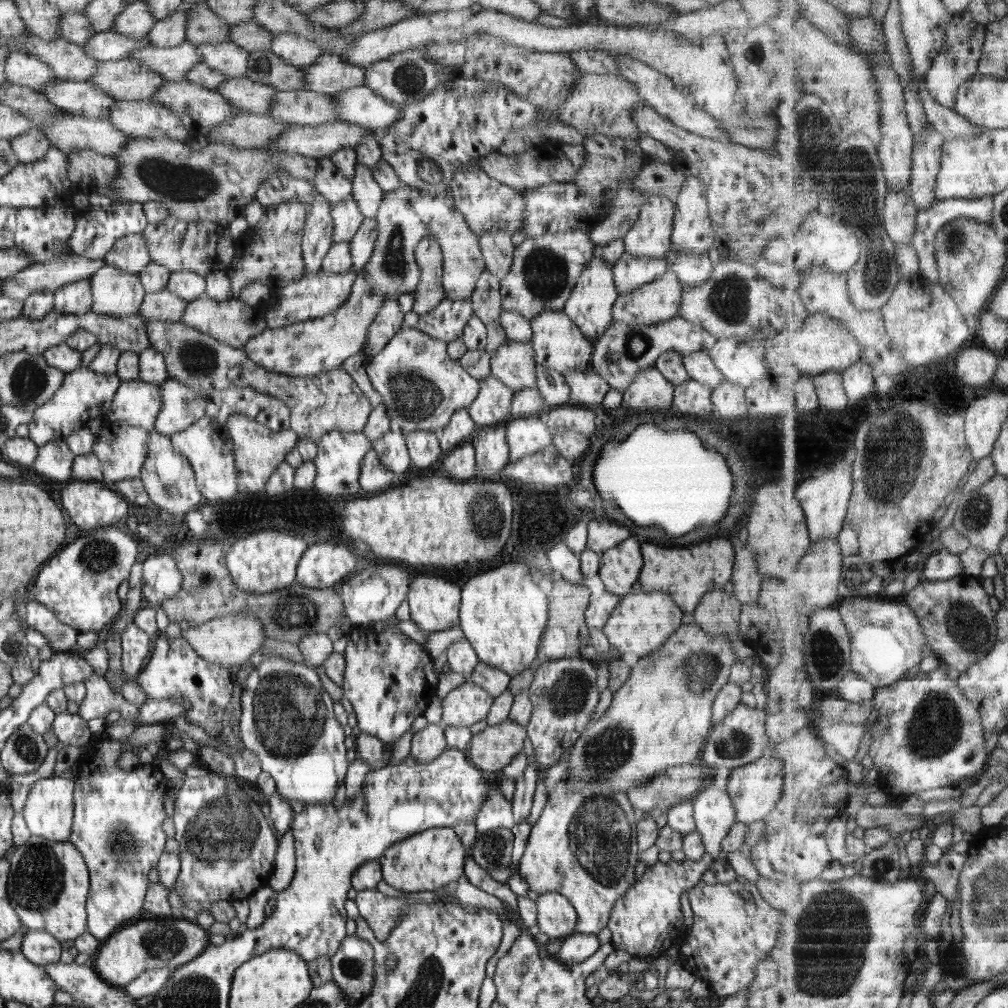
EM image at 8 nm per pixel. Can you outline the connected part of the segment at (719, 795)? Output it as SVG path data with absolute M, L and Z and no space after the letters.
M704 785L692 798L695 830L703 838L705 852L713 858L721 854L721 842L736 823L731 797L714 785Z

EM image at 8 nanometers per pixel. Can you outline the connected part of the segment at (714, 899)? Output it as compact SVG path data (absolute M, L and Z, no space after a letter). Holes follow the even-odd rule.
M736 880L710 884L700 881L688 891L694 924L690 936L680 947L681 962L695 978L703 978L711 992L718 997L726 998L735 993L744 993L755 977L756 968L765 962L770 956L770 949L776 945L783 921L781 911L770 906L752 882L742 884ZM742 890L750 892L750 900L742 896Z

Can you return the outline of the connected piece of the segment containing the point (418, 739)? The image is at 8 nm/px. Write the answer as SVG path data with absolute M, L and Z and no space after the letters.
M432 723L413 734L410 756L420 764L426 764L441 756L447 749L444 726Z

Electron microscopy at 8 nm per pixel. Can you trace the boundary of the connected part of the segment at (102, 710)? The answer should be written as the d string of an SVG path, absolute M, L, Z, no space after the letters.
M93 674L84 682L87 693L79 703L78 714L86 721L106 717L112 710L118 710L121 718L134 719L139 716L139 707L134 706L121 693L115 693L104 676Z

